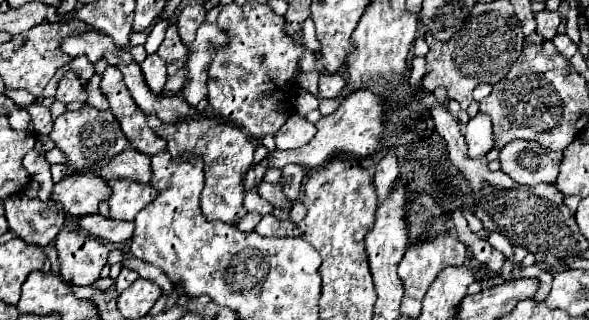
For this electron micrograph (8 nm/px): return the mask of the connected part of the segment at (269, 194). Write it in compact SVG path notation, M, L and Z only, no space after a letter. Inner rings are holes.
M261 182L259 184L259 188L257 188L257 192L259 192L259 196L261 198L265 198L267 202L271 202L275 208L283 208L283 206L291 206L291 202L289 202L289 198L283 194L283 190L281 190L281 184L269 184L269 182Z

